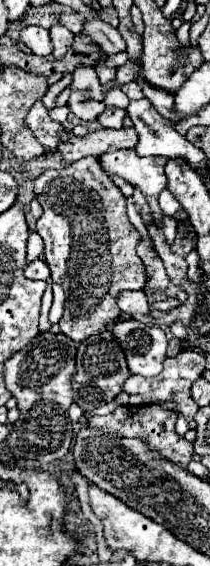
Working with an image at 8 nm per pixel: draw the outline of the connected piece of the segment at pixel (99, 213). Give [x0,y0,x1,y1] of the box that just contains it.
[34,157,144,341]

